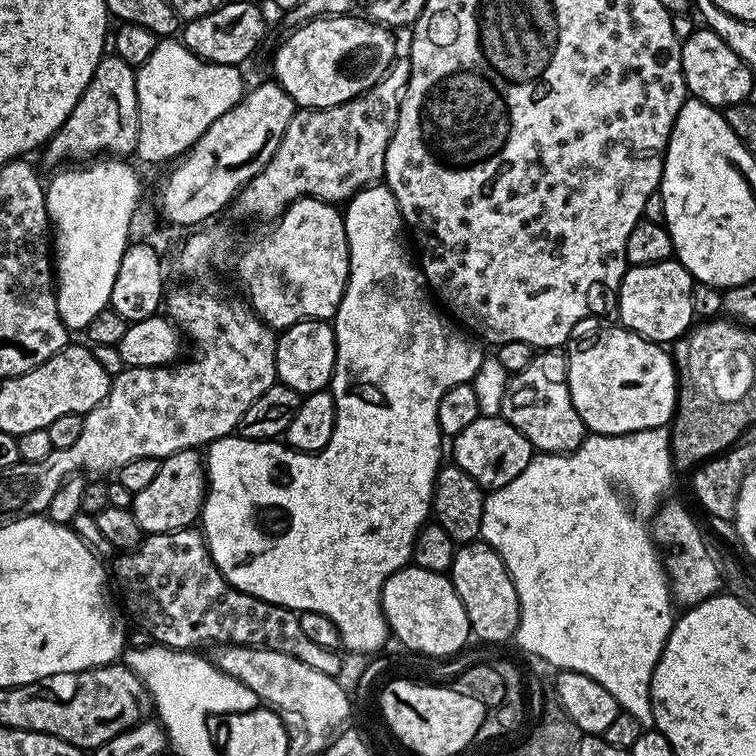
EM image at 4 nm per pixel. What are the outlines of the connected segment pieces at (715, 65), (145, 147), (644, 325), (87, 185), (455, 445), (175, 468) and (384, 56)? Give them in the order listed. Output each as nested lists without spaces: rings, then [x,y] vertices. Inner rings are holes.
[[[707,26],[697,27],[683,37],[680,45],[684,87],[695,99],[711,104],[717,110],[729,108],[731,104],[743,104],[754,87],[751,71],[740,60],[738,54]]]
[[[164,38],[154,46],[154,54],[135,69],[137,110],[140,129],[135,159],[148,164],[175,161],[222,114],[244,97],[246,83],[234,64],[211,64],[199,60],[179,39]]]
[[[675,258],[657,264],[629,267],[624,273],[624,280],[620,283],[618,293],[619,323],[628,331],[654,340],[661,346],[667,345],[667,340],[675,342],[681,339],[694,324],[690,310],[690,290],[693,283],[692,275]]]
[[[96,158],[85,168],[64,166],[52,181],[47,181],[44,201],[48,207],[48,219],[54,233],[54,287],[56,305],[62,322],[68,329],[87,330],[90,321],[103,308],[109,307],[114,277],[118,274],[118,262],[128,249],[130,237],[134,232],[134,221],[140,204],[140,180],[134,169],[124,158]]]
[[[501,415],[479,416],[451,444],[451,459],[485,490],[501,488],[506,486],[506,482],[514,482],[514,478],[526,470],[534,455],[532,443],[521,432],[514,430],[514,426],[510,426],[510,422],[506,422]]]
[[[195,448],[178,450],[174,454],[160,460],[158,475],[142,490],[134,493],[132,498],[131,514],[138,522],[141,533],[176,532],[179,528],[190,528],[197,523],[200,510],[204,504],[206,491],[206,460]]]
[[[356,14],[322,16],[319,20],[306,22],[300,28],[291,29],[287,35],[272,60],[272,68],[276,71],[274,80],[286,90],[286,94],[290,94],[290,98],[300,108],[329,108],[345,104],[347,100],[352,100],[374,87],[387,74],[392,61],[398,56],[396,40],[392,37],[395,35],[383,24],[367,18],[359,20]]]

